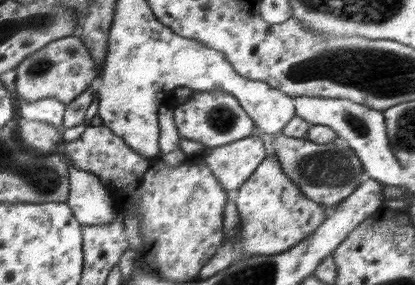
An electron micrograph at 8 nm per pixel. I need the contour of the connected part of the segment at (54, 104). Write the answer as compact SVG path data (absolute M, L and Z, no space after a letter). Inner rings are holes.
M53 97L36 100L36 102L19 101L18 112L26 122L40 121L51 124L62 134L65 131L63 116L66 110L64 103L55 100Z

